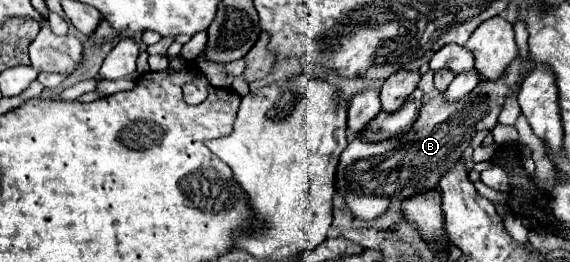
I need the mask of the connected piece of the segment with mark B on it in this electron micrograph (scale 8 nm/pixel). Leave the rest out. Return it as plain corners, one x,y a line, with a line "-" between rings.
520,58
510,64
504,78
478,84
472,92
478,100
470,98
470,104
466,104
466,100
460,100
460,104
444,104
444,98
436,96
420,108
420,116
408,132
382,142
354,138
342,152
336,170
336,192
344,196
352,214
362,220
374,220
384,214
392,202
404,202
416,194
440,190
440,178
460,162
470,138
478,130
494,128
500,104
504,104
506,94
514,90
512,86
516,86
518,76

